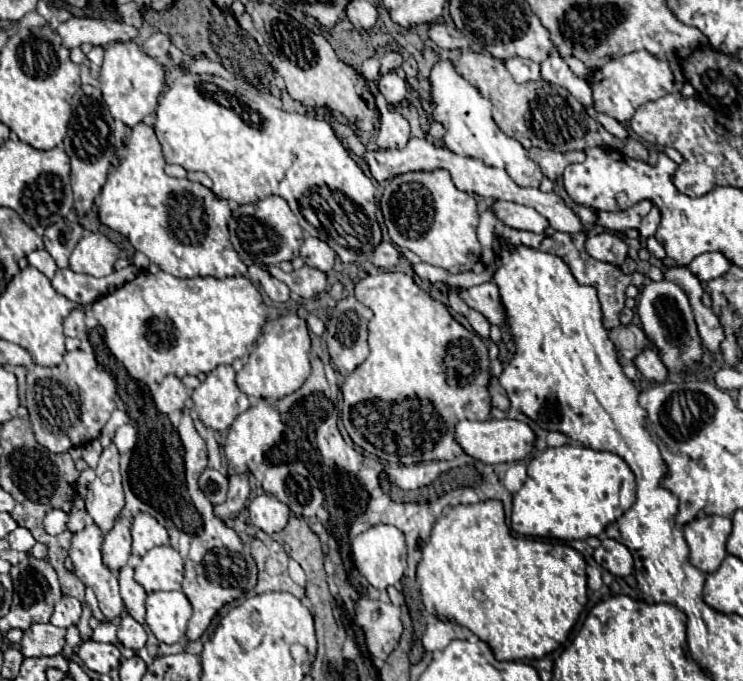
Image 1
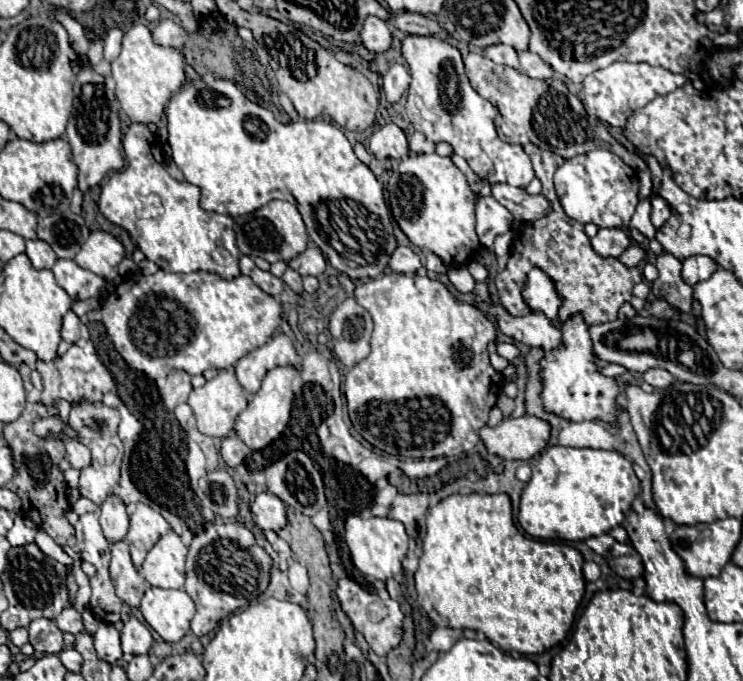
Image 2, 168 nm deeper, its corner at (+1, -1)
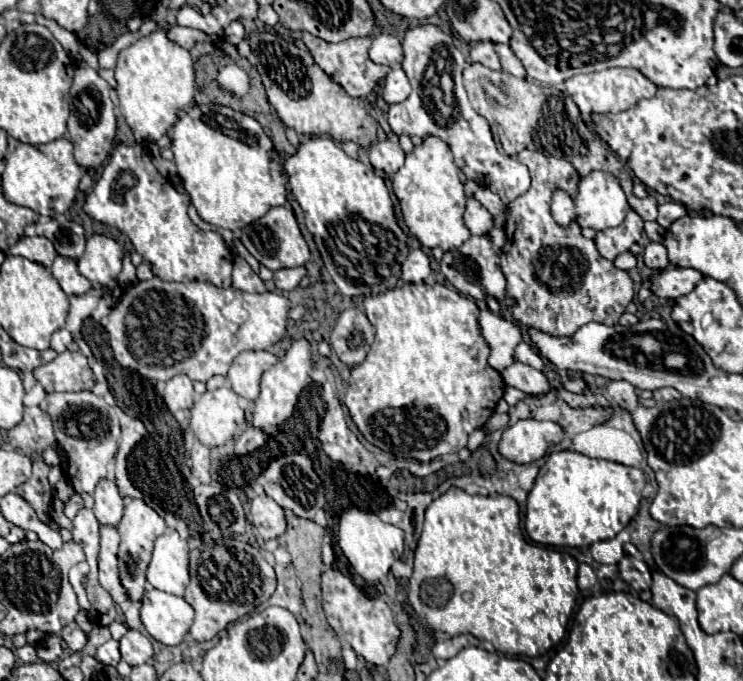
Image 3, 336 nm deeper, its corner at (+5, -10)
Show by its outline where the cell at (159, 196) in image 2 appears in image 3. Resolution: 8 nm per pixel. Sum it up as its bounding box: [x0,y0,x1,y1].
[83,144,234,288]

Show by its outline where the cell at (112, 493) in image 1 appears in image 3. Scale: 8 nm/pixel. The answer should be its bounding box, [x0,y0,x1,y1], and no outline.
[41,390,121,492]

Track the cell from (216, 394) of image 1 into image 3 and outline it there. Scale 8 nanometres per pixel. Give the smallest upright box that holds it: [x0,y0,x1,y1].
[191,374,245,448]

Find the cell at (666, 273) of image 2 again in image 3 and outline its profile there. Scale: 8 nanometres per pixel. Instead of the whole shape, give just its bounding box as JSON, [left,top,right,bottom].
[645,242,669,270]

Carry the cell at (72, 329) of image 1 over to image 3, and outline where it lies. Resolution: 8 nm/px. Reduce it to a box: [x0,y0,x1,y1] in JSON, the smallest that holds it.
[51,328,73,352]

